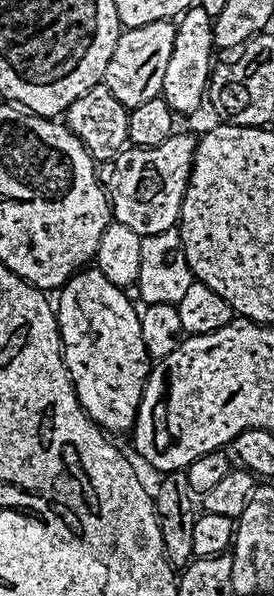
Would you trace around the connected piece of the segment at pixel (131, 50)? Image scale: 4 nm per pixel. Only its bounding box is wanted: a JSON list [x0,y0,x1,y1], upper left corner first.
[103,21,177,109]

